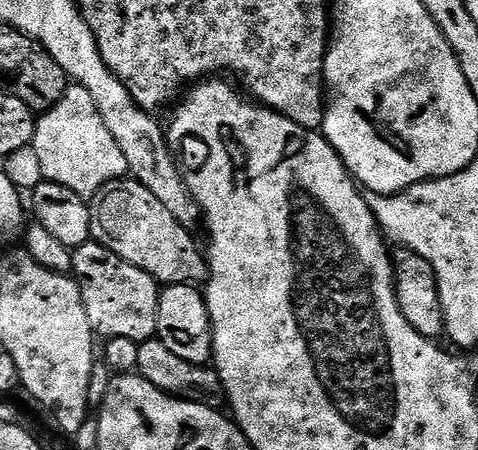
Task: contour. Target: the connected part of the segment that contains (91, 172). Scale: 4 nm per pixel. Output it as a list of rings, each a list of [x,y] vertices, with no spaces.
[[[76,83],[66,88],[63,99],[59,99],[55,107],[44,110],[37,117],[31,153],[37,156],[40,176],[44,180],[59,183],[86,199],[96,198],[107,183],[122,180],[129,172],[127,159],[123,159],[123,151],[119,151],[119,143],[111,139],[111,131],[107,131],[99,117],[95,99]]]

